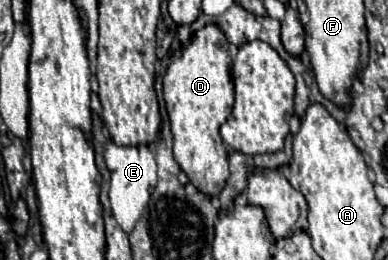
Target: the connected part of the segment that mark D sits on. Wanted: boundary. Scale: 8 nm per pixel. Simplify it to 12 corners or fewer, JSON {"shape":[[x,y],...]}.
{"shape":[[207,23],[173,51],[163,99],[175,161],[201,193],[229,175],[229,43]]}

